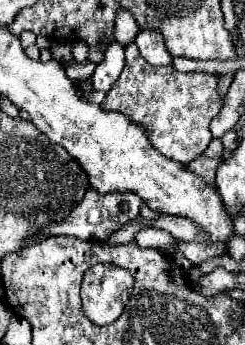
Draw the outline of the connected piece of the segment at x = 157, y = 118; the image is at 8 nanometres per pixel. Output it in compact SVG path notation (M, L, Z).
M133 42L125 48L125 68L111 92L107 92L101 108L121 112L131 122L141 124L147 130L151 144L163 156L187 164L201 156L213 140L209 122L221 108L217 82L217 72L177 72L173 66L153 68L153 64L137 52L137 44Z

